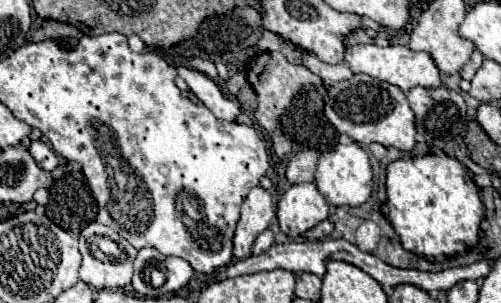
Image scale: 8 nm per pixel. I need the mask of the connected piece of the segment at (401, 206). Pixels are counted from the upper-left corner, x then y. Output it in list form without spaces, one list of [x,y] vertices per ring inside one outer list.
[[[444,153],[396,159],[388,165],[386,203],[390,207],[390,223],[406,251],[424,257],[454,257],[476,247],[484,205],[472,177],[468,167]]]

